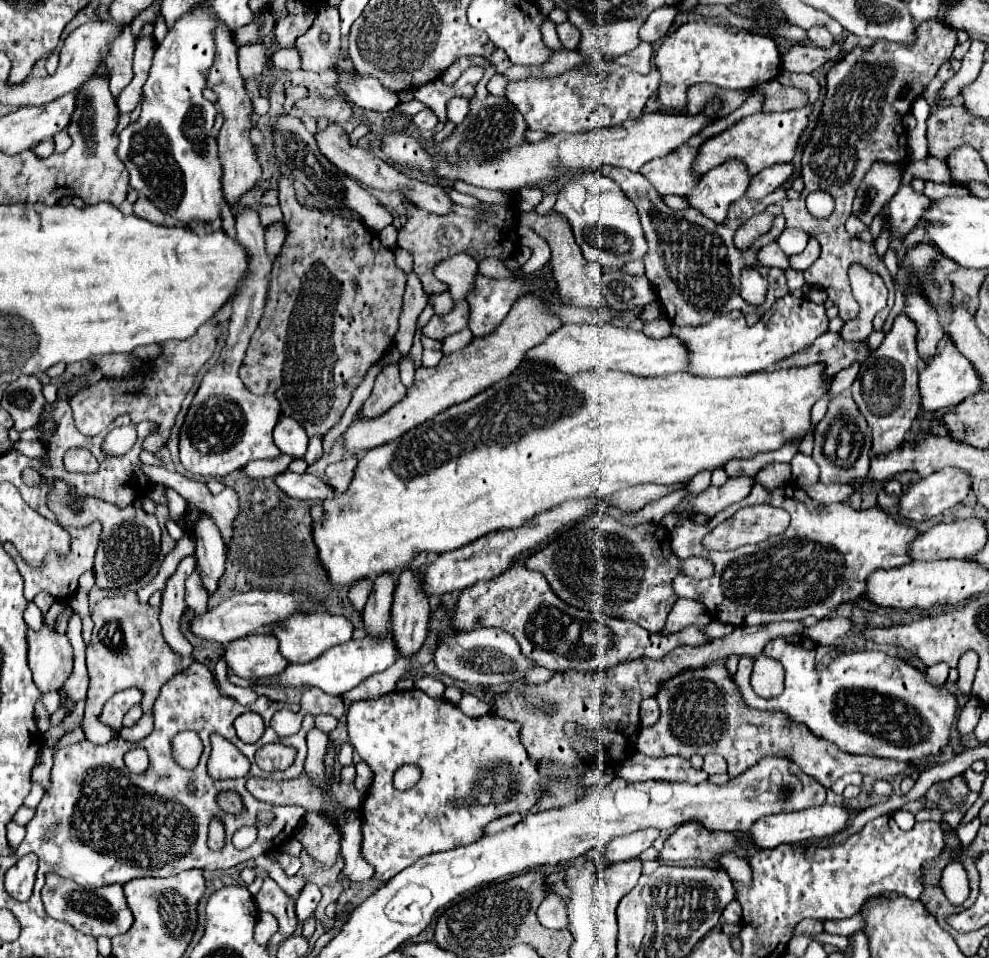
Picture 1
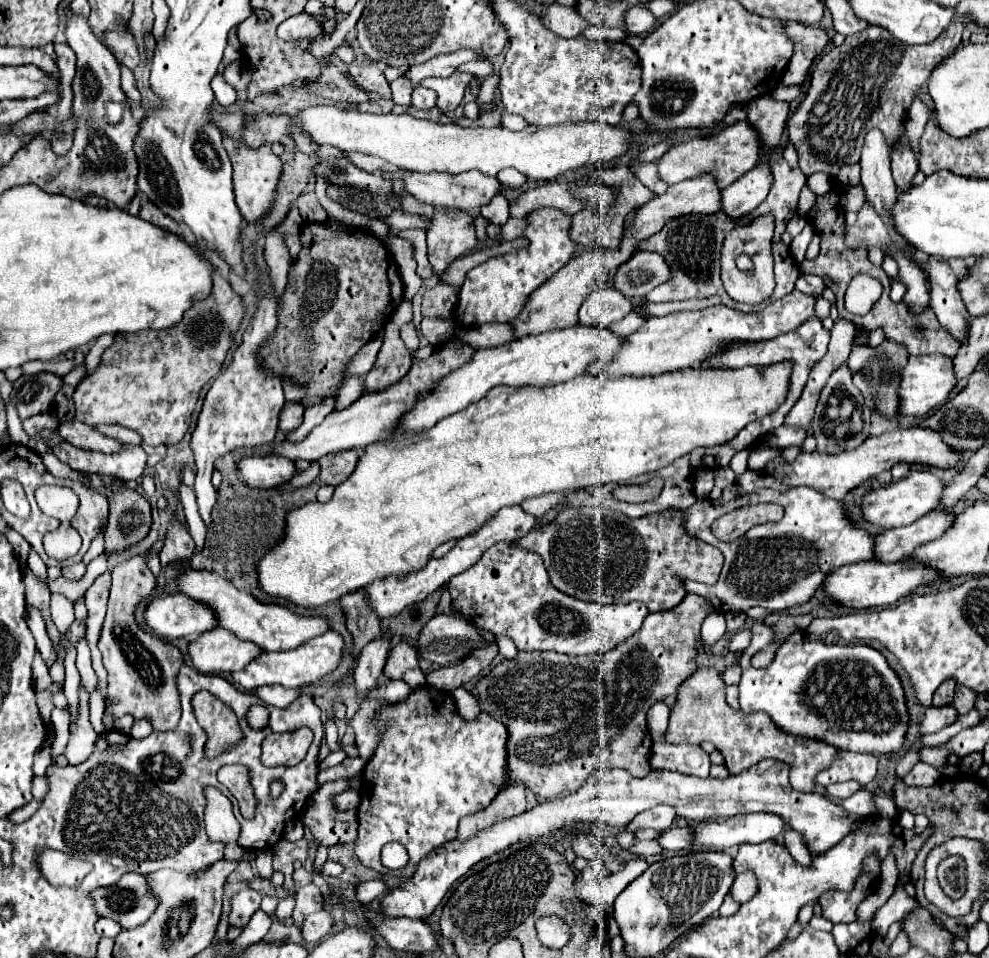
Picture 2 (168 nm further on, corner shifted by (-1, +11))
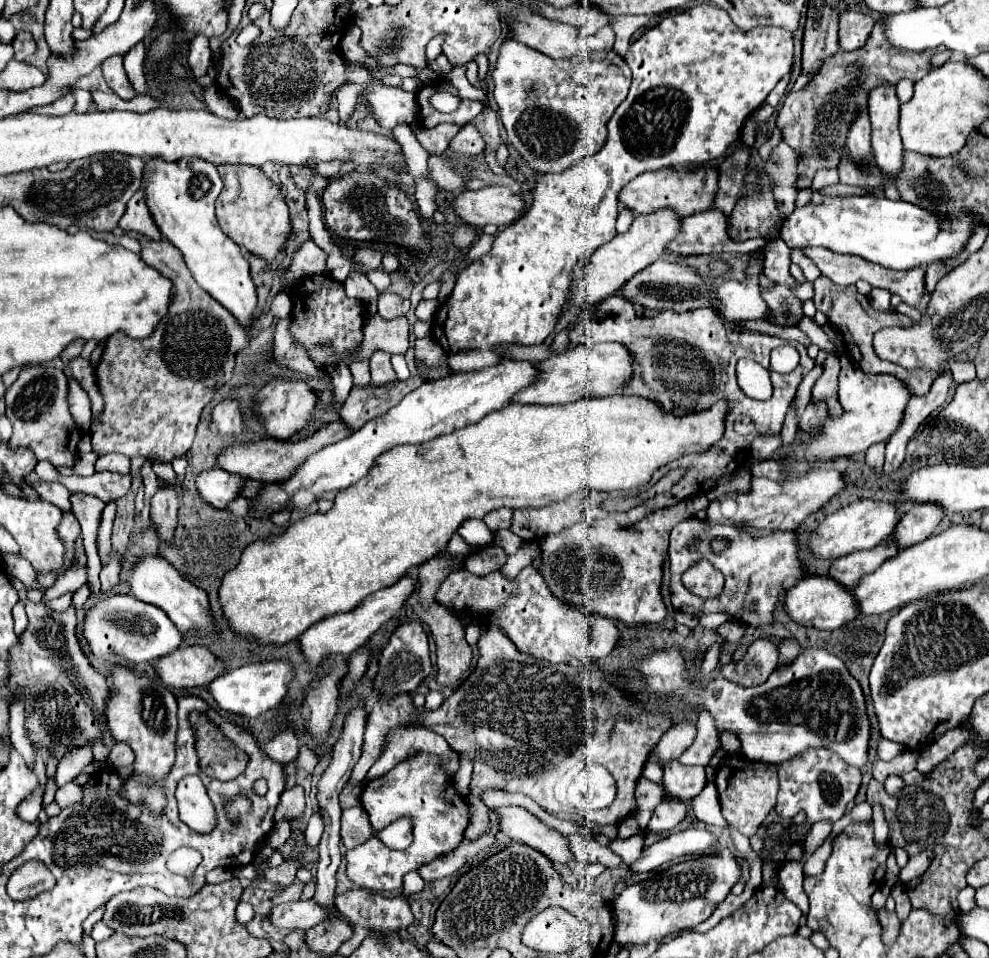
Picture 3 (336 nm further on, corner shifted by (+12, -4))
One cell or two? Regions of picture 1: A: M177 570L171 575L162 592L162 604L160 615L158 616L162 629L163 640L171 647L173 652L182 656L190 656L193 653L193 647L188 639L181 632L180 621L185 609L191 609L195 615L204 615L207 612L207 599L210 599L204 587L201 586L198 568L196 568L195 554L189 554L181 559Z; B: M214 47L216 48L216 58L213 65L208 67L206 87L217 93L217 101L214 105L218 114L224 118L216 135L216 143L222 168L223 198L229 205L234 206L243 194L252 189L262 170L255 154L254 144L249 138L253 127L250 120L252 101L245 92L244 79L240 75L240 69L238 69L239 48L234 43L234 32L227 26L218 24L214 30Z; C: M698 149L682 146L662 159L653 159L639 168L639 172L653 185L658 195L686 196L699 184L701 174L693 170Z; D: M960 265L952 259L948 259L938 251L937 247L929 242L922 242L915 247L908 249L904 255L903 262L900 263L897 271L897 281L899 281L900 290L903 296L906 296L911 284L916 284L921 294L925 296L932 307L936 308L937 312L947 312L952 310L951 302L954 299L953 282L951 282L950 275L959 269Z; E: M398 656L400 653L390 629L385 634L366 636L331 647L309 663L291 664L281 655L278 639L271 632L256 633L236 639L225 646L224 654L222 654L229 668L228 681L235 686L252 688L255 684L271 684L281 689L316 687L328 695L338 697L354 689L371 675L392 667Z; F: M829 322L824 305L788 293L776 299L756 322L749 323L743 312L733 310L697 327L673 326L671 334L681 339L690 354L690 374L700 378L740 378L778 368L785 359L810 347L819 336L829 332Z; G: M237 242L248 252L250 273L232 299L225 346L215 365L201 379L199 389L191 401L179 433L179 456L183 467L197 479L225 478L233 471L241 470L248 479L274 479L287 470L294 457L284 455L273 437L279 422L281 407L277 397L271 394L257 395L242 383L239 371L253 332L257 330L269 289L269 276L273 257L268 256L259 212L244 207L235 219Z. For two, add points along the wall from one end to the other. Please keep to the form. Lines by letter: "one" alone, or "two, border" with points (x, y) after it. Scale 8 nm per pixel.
A: two, border (196, 568), (185, 581), (183, 599), (186, 608)
B: one
C: one
D: one
E: two, border (291, 664), (280, 673), (268, 677), (244, 678), (229, 671)
F: one
G: two, border (281, 454), (274, 458), (249, 460), (240, 469)

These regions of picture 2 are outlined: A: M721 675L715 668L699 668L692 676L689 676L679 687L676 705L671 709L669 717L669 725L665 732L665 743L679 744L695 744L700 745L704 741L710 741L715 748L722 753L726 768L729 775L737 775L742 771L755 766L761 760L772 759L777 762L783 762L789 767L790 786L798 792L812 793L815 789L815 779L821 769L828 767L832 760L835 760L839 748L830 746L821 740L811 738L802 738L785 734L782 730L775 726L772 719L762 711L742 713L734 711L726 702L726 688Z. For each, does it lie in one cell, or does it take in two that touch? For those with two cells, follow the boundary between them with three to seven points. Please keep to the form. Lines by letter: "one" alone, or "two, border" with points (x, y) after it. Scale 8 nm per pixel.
A: one

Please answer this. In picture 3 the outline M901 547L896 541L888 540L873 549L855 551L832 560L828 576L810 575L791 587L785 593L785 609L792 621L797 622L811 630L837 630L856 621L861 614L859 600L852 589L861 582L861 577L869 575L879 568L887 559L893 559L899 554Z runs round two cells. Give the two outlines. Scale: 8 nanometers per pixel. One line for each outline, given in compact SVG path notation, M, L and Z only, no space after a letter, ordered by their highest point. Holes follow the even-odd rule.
M888 540L873 549L849 553L832 560L828 576L852 590L859 585L861 577L876 571L887 559L897 556L899 551L901 547L897 546L896 541Z
M813 574L802 579L786 591L784 599L784 608L790 619L811 630L837 630L862 615L859 600L853 591L829 576Z

